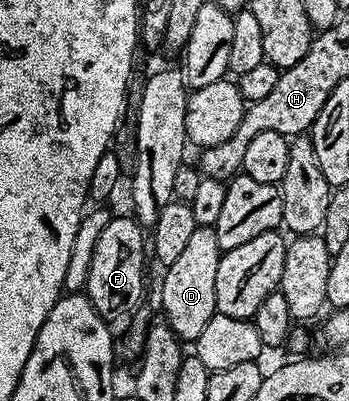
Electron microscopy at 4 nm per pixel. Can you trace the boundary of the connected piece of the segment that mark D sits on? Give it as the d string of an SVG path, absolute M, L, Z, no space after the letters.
M198 225L179 259L175 259L175 263L164 270L165 278L161 281L161 309L165 312L163 321L182 343L196 343L203 327L207 327L207 323L217 312L215 274L219 272L222 252L216 228L212 225Z

